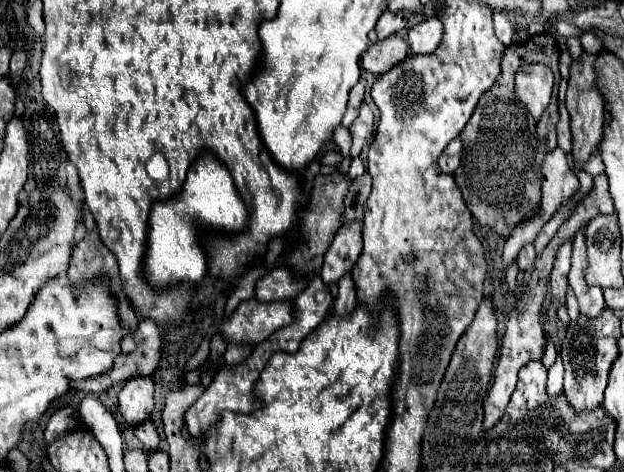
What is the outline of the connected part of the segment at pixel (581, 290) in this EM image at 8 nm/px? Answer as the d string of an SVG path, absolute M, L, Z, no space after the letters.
M581 229L573 241L573 261L571 261L571 273L569 273L569 285L579 301L579 309L585 317L597 317L597 313L603 313L607 309L603 289L589 287L583 279L583 271L587 267L587 255L585 255L585 231Z

